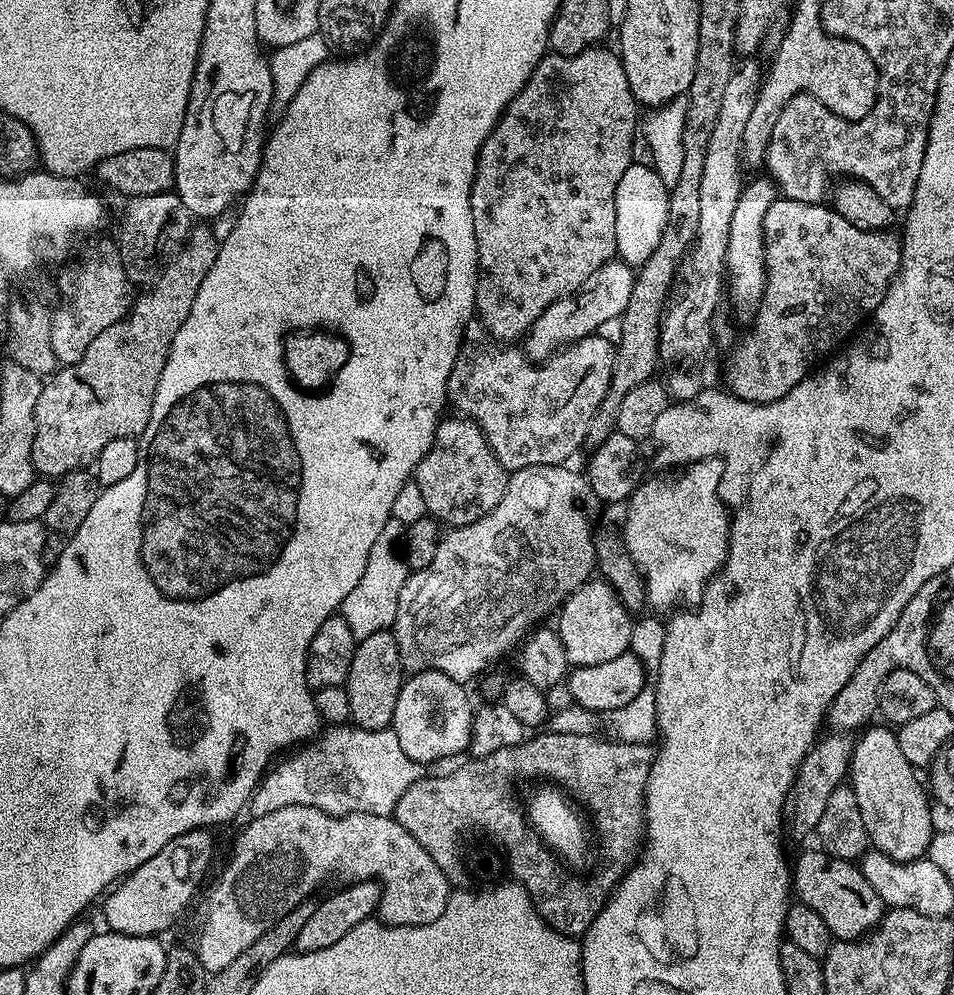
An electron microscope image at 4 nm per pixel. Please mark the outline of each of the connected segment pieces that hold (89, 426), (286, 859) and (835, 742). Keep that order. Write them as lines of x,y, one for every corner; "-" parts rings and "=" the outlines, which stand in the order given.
193,227
188,239
175,253
177,256
162,268
151,287
133,299
128,315
114,322
114,326
106,326
106,330
86,346
86,354
82,354
78,362
57,367
47,377
34,410
36,437
32,443
32,460
40,460
40,456
64,456
64,460
86,460
92,464
114,438
138,438
144,433
146,422
150,422
158,378
162,378
174,334
178,334
182,322
186,322
186,314
190,314
190,306
194,306
194,298
198,298
198,286
202,286
206,274
210,274
214,266
217,247
218,241
211,227
=
282,806
270,814
252,816
244,833
236,840
236,849
228,865
220,872
220,880
212,884
204,900
204,917
200,920
200,933
196,936
194,951
208,973
230,966
246,946
252,945
266,930
278,922
294,906
298,906
313,895
319,884
331,876
341,876
341,881
375,880
380,885
380,907
378,916
383,923
392,926
418,926
434,922
446,910
450,895
450,881
446,874
430,858
430,854
392,816
379,816
369,812
349,812
347,816
332,816
314,806
=
828,734
825,738
817,739
812,745
812,749
806,754
806,758
800,764
799,770
796,771
796,783
792,786
790,793
790,803
786,808
786,828
793,832
796,836
809,836
815,833
818,822
822,822
822,814
826,810
826,802
830,802
830,794
834,794
834,790
840,788
845,781
849,779
850,769
852,767
852,750
854,740
848,734

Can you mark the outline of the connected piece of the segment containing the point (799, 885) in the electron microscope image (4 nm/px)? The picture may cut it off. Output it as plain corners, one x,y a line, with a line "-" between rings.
804,852
794,860
794,892
799,903
810,906
830,926
836,940
858,940
868,935
884,916
882,898
866,882
859,867
851,860
840,860
829,852

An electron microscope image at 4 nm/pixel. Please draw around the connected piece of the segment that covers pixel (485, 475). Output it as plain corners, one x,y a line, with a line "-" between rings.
441,419
436,427
436,441
416,468
414,481
422,490
427,515
439,520
441,525
461,528
482,518
502,502
510,473
498,462
476,421
456,419
460,420

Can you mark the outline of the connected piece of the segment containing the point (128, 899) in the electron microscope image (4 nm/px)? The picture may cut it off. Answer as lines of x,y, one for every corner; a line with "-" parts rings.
195,828
174,842
166,842
150,862
142,862
138,870
119,881
103,897
104,920
111,931
127,936
159,937
184,911
196,896
196,887
212,864
211,831

